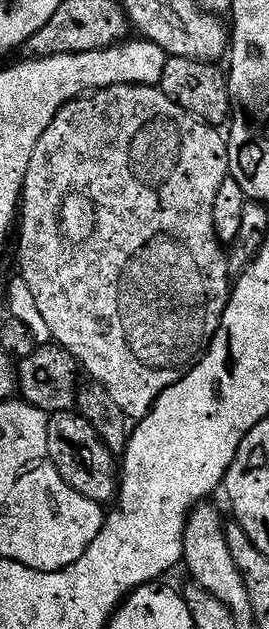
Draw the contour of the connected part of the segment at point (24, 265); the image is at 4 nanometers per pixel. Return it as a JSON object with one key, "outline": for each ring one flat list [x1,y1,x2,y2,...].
{"outline":[[113,85,99,89,89,95,83,95,76,101,70,101,52,119,48,131,40,135,36,151,28,163,28,175,22,184,20,202,20,224,18,231,18,265,20,275,32,289,33,298,44,315,44,320,57,344,63,345,77,359,79,366,91,373,93,380,102,385,116,404,131,419,141,419,150,414,156,399,168,387,172,387,188,371,202,360,212,339,222,325,222,316,230,301,232,278,226,262,227,250,216,235,212,223,212,206,216,204,216,191,220,183,230,175,228,159,228,141,217,128,194,117,184,107,172,103,161,88,152,85]]}

